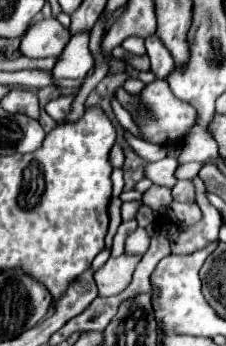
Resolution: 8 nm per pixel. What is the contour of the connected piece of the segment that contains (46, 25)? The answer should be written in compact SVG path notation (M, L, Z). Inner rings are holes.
M54 17L42 19L32 23L30 29L22 35L20 53L30 59L58 57L68 41L70 31L66 27L62 27Z

